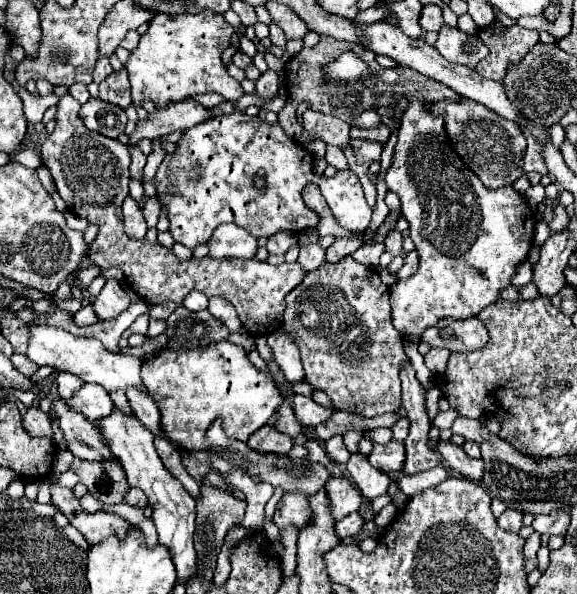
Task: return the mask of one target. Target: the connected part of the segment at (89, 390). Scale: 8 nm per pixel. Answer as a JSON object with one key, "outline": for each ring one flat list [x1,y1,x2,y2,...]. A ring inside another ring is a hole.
{"outline":[[85,383,71,399,65,401,73,411,81,413,87,421,97,421,99,417,107,417,115,407,109,393,101,385]]}

